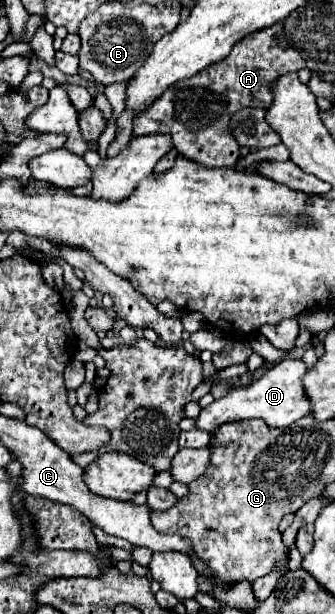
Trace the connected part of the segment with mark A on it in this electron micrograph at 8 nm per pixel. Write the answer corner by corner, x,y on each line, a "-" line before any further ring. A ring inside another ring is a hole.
279,21
241,39
231,49
227,59
171,85
143,115
137,115
133,119
133,133
167,133
171,135
179,155
195,159
205,167
231,167
239,161
239,143
235,141
229,127
231,117
245,107
271,107
273,83
281,75
295,73
301,67
305,67
303,57
287,43
283,21

